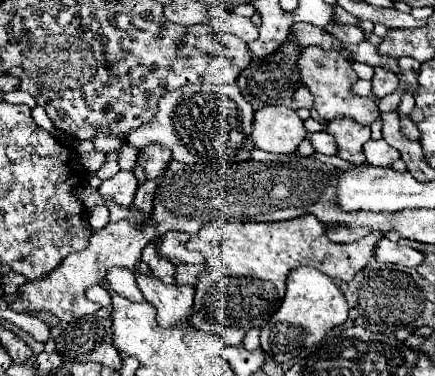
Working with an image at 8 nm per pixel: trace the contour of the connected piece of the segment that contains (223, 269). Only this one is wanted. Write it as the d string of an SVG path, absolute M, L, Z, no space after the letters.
M312 214L294 218L294 220L282 220L282 222L244 222L244 224L212 222L212 224L206 224L186 244L186 248L202 252L210 266L206 272L202 272L202 276L198 278L198 284L196 284L196 298L194 298L196 312L194 312L194 320L192 320L194 328L208 332L208 334L218 334L220 326L236 326L236 328L244 328L244 330L250 330L252 326L264 326L268 320L268 312L278 310L278 304L282 304L282 296L286 290L286 278L292 268L312 266L312 268L324 272L326 276L330 276L332 280L350 282L356 272L360 272L362 268L368 266L368 260L374 256L376 242L380 238L384 238L382 232L372 232L372 234L364 236L360 242L336 244L336 242L328 240L326 232L328 232L328 226L322 224L320 220L316 220Z

